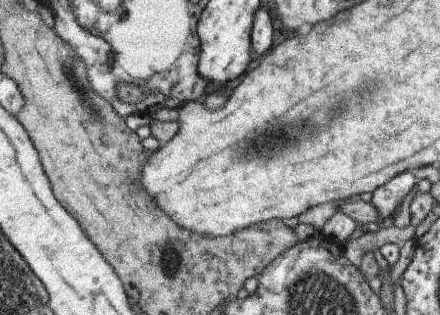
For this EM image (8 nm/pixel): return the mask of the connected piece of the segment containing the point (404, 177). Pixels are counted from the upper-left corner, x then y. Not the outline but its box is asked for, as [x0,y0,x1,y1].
[369,172,417,225]

